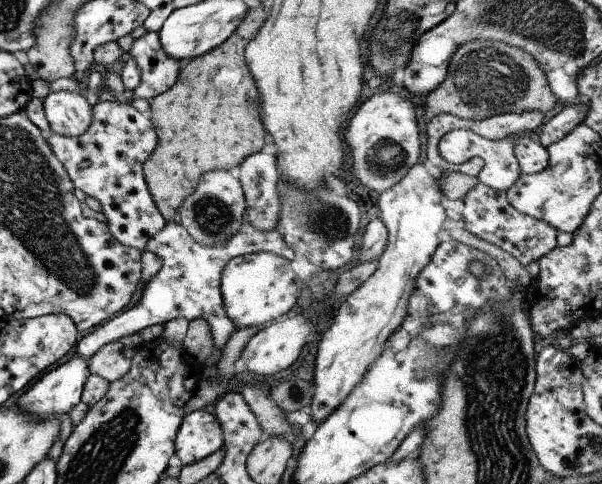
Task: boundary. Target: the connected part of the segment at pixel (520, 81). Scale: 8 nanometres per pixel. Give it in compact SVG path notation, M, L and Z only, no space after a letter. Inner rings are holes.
M472 40L454 51L444 82L428 94L426 116L446 113L461 119L484 120L504 113L538 110L545 116L559 109L559 101L550 90L546 74L530 52L490 40Z

